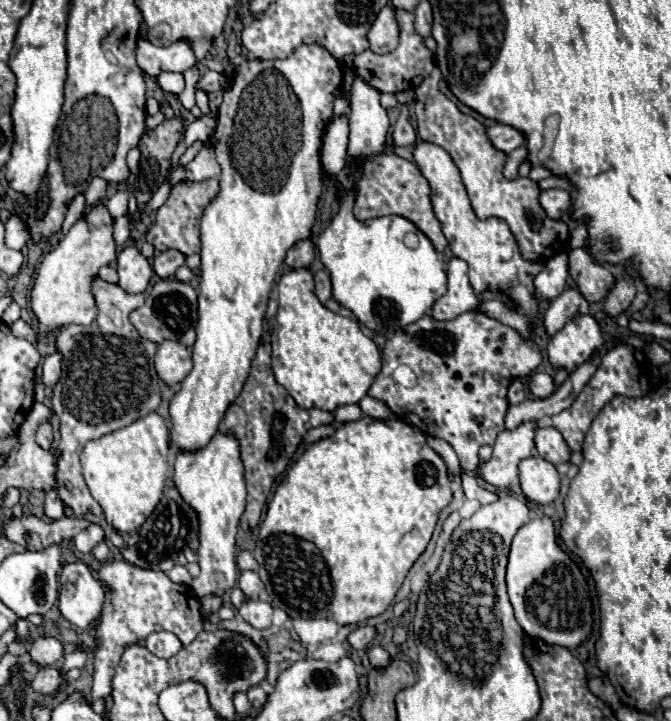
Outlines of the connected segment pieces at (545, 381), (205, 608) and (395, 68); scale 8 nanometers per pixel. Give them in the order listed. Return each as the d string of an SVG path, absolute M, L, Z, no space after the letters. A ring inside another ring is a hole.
M536 372L536 374L530 374L530 376L520 376L520 382L524 382L536 398L548 398L556 388L552 376L544 374L544 372Z
M204 596L200 598L200 604L202 604L202 614L204 618L218 612L218 608L222 606L222 598L220 596Z
M394 10L396 14L396 22L400 26L400 42L398 48L390 54L378 56L370 50L364 50L360 54L354 56L354 72L368 82L368 86L376 88L378 92L402 92L402 90L410 90L416 88L434 68L434 54L422 44L422 38L414 32L414 14L406 12L406 10ZM414 78L422 78L422 80L414 80Z

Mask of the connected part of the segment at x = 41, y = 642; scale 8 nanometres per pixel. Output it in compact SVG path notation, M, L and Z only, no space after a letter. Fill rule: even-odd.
M36 638L30 646L30 656L38 666L52 666L64 654L62 644L56 638Z

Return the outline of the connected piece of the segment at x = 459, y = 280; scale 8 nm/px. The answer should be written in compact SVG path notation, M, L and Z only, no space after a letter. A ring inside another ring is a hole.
M452 258L448 264L448 292L436 300L430 316L436 320L454 320L468 310L478 310L480 300L476 298L468 282L468 266L460 258Z

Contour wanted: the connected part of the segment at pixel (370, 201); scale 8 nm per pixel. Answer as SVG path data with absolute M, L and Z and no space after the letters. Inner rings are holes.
M384 152L380 156L376 156L374 160L368 160L362 164L362 178L356 186L354 216L360 218L360 222L366 222L368 218L380 218L380 216L388 216L388 214L398 214L398 216L414 222L418 226L418 230L422 230L428 236L428 240L434 244L434 248L438 252L444 252L444 248L448 246L448 242L440 230L440 222L436 220L436 216L432 212L430 186L428 186L426 178L422 176L422 172L418 170L418 166L396 154Z

